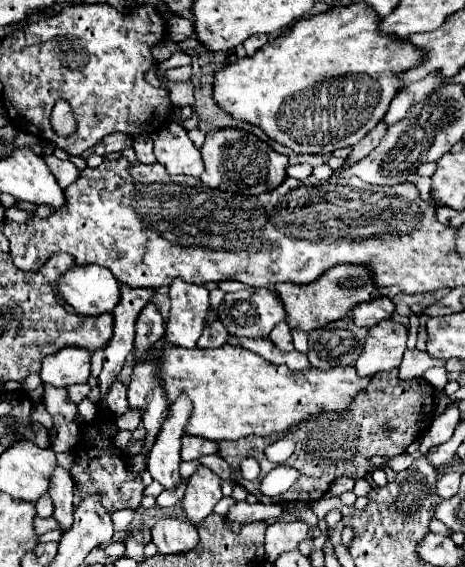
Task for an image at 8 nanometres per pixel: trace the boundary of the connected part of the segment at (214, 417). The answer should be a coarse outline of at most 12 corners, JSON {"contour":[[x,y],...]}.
{"contour":[[162,340],[168,406],[188,436],[238,440],[342,410],[354,366],[292,372],[224,344]]}

